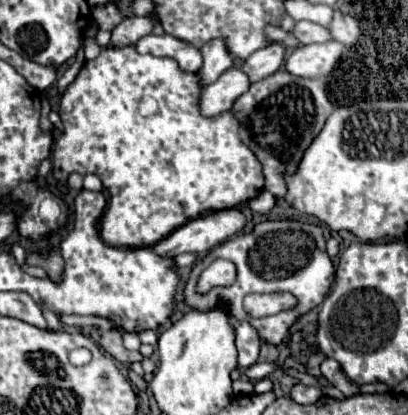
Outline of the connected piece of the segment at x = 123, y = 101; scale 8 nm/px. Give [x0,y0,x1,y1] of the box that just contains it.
[52,45,264,247]

